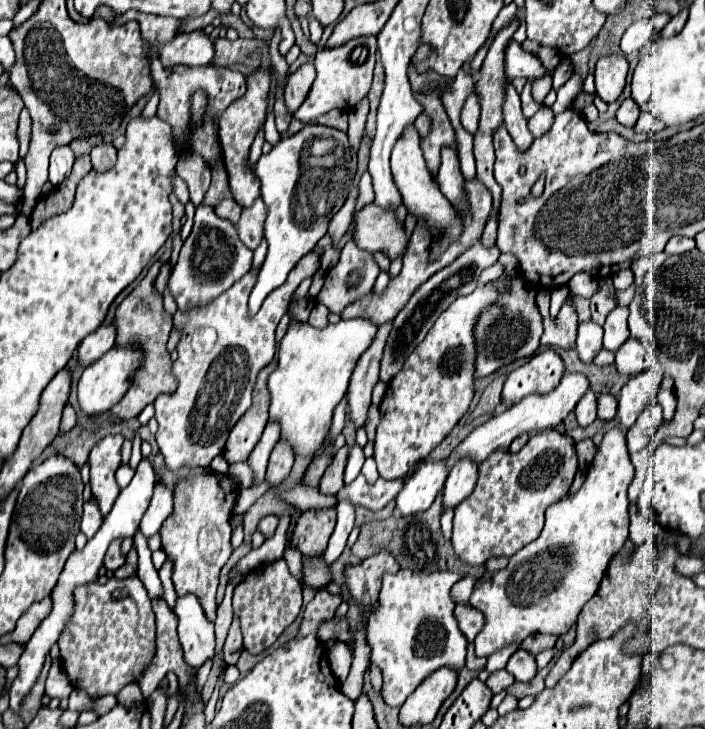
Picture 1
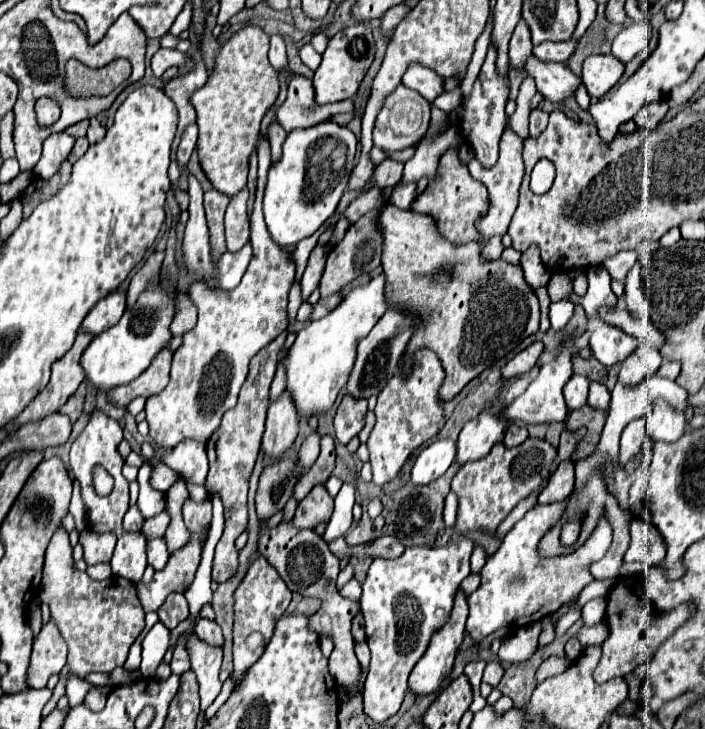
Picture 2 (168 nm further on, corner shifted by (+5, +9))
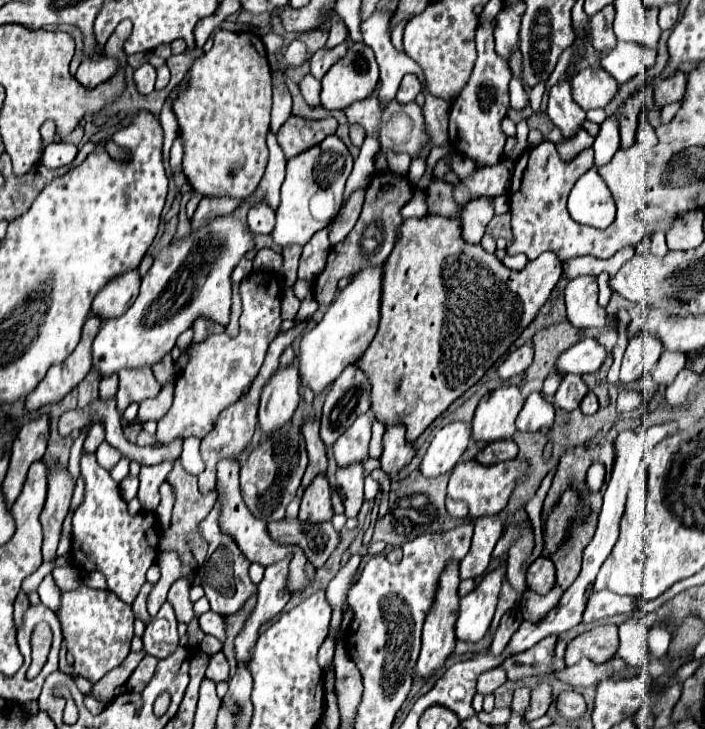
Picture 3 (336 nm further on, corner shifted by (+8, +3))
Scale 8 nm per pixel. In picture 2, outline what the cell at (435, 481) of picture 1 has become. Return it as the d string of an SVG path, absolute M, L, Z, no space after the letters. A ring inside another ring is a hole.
M436 439L432 445L424 447L412 467L410 481L414 485L428 485L430 481L442 477L456 457L454 439Z

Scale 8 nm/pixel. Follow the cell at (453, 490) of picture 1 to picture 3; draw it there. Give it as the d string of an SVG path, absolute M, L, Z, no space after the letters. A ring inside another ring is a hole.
M499 387L487 393L475 411L471 423L471 439L477 443L491 443L511 439L515 429L517 413L521 411L523 397L517 387Z

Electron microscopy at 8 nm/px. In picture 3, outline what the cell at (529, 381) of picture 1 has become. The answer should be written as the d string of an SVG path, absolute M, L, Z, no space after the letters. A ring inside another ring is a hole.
M531 343L515 349L501 365L499 365L499 377L505 381L505 379L511 379L515 375L521 375L527 371L527 367L531 365L531 357L533 357L533 349L531 349Z

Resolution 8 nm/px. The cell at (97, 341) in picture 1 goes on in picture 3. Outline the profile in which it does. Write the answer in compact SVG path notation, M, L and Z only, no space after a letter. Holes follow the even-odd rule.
M129 271L129 273L123 273L121 277L115 277L93 299L91 313L93 315L105 315L105 317L101 317L103 321L123 315L129 309L131 301L135 301L135 297L137 297L139 281L141 281L141 277L137 271Z

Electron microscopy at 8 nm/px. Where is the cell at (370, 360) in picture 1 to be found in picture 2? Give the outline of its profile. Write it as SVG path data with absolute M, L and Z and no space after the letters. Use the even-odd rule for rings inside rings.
M344 399L338 405L336 417L334 417L334 427L336 427L336 441L342 445L348 445L352 437L356 437L364 423L366 423L366 401L354 403L354 399Z

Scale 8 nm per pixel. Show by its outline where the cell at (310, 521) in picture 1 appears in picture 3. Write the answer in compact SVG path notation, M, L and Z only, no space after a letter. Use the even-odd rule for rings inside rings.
M315 477L313 485L309 485L301 499L299 509L299 521L303 523L321 523L329 521L333 517L331 509L331 487L327 483L327 477Z

